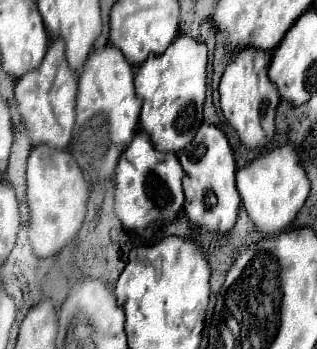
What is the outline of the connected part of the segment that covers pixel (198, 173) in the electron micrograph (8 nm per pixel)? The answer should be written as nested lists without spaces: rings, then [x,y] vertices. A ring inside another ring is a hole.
[[[201,124],[193,142],[187,148],[183,148],[183,152],[179,152],[179,162],[183,164],[185,170],[183,208],[189,222],[207,232],[221,232],[221,234],[229,232],[237,222],[241,196],[235,184],[235,172],[237,172],[235,158],[225,134],[217,126]]]

